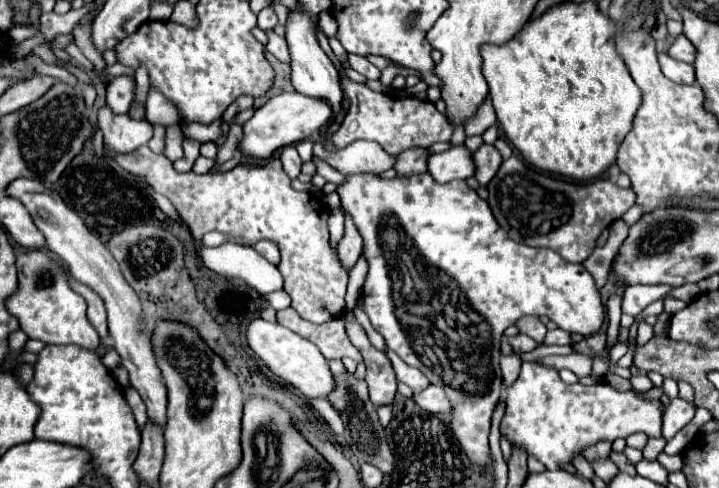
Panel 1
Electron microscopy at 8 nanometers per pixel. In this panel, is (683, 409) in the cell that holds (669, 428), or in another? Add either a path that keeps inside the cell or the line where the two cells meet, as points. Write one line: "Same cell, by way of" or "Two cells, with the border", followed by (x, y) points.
Same cell, by way of (672, 416)

